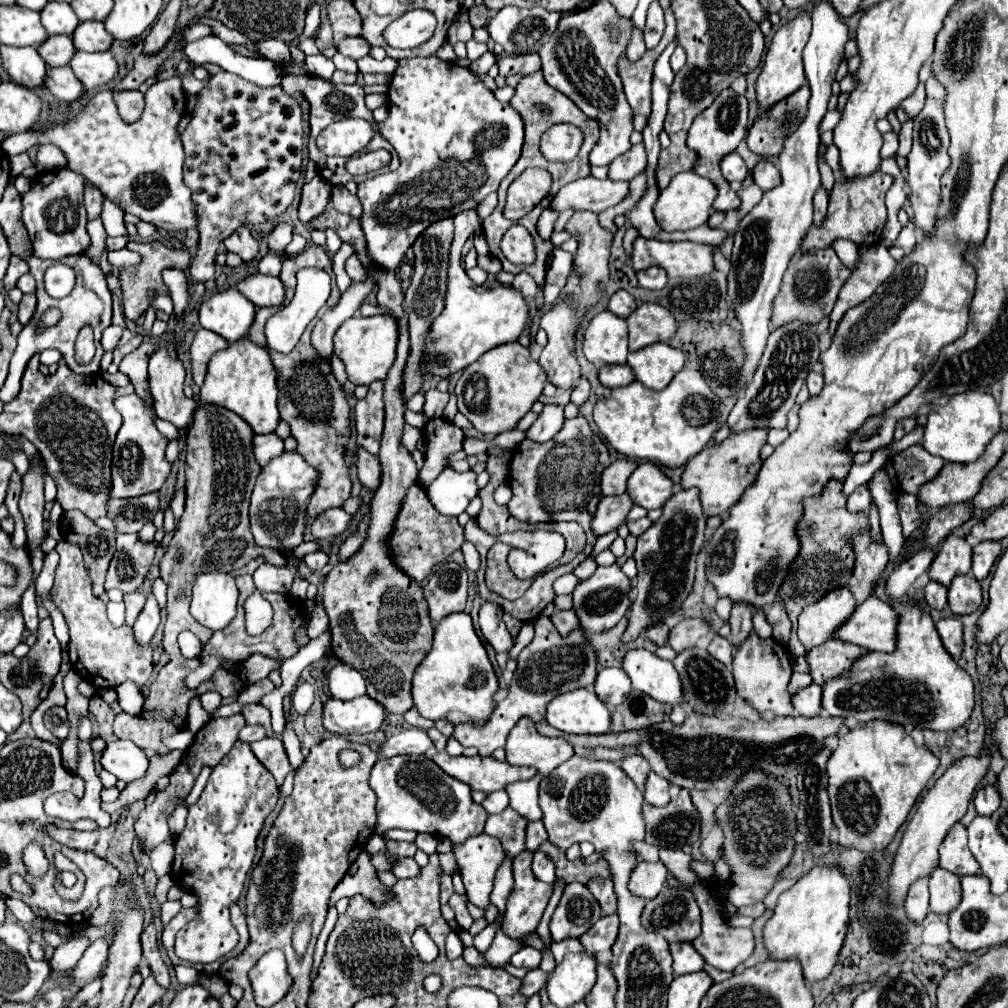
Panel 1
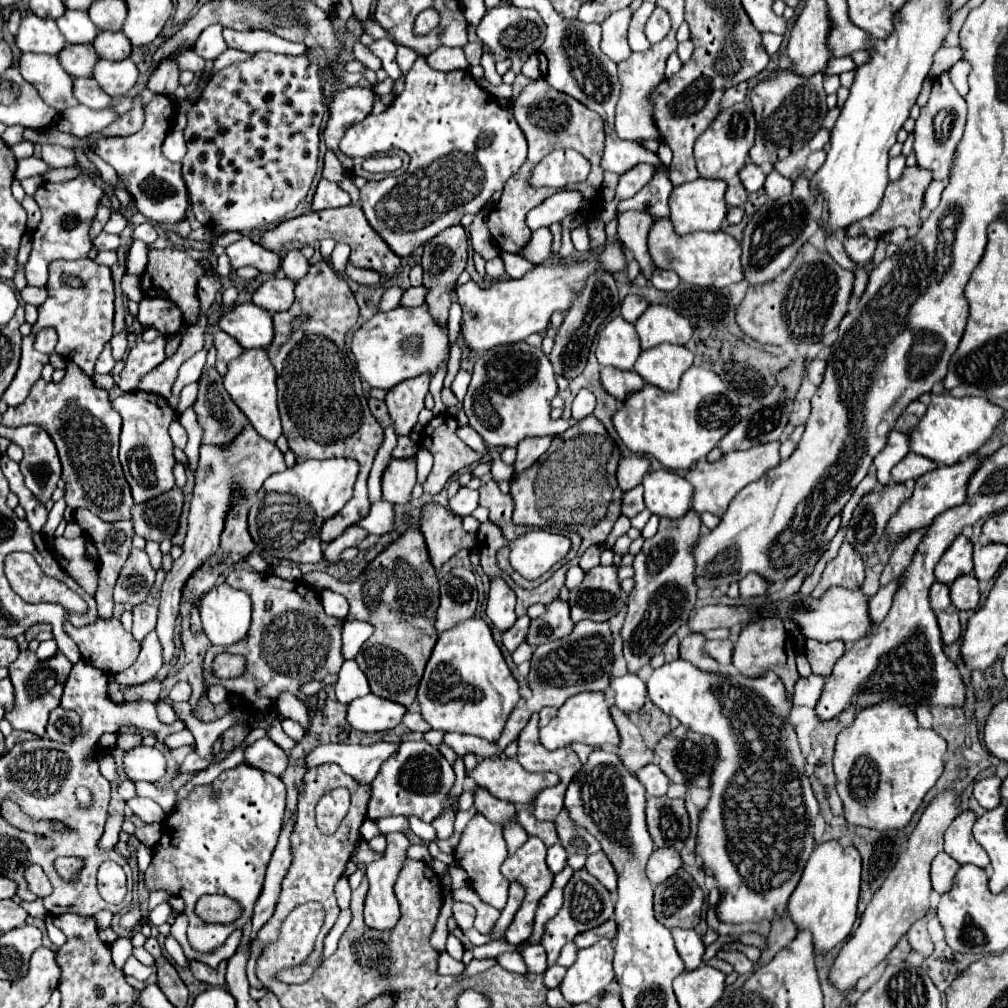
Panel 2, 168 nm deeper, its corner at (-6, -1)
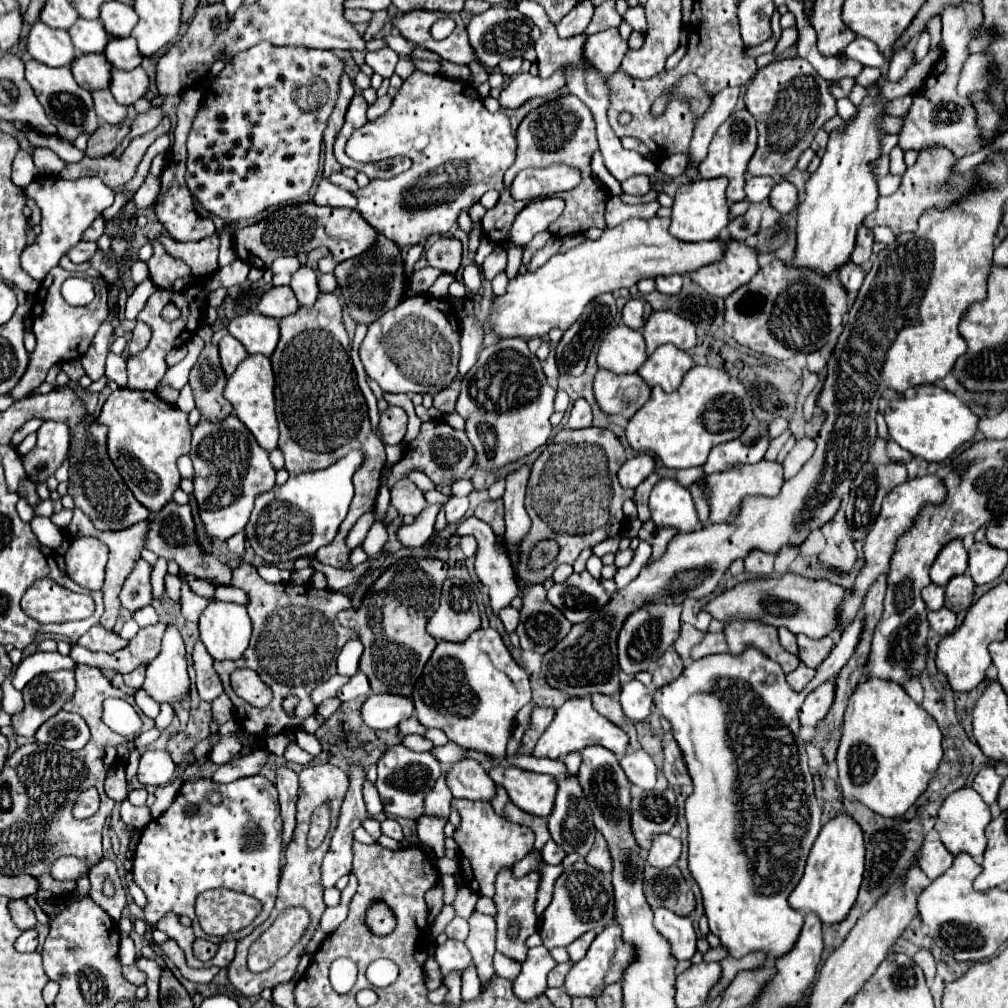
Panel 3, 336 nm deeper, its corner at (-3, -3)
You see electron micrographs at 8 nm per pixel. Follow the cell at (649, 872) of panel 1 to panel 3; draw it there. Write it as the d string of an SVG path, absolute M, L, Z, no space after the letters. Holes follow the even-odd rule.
M657 835L653 839L653 847L649 849L649 865L655 869L671 867L681 855L681 841L671 835Z

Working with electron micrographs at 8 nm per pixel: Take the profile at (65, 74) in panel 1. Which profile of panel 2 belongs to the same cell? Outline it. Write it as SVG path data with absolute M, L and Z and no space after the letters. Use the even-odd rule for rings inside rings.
M88 77L74 79L74 95L82 105L86 105L90 109L106 109L112 101L112 97L106 95L100 89L100 85L96 87L96 81L88 79Z

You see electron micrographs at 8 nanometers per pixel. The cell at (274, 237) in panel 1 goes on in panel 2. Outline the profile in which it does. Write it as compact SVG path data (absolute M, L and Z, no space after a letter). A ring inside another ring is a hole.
M298 247L290 249L282 259L282 271L292 281L300 281L302 277L306 277L308 269L310 269L310 261L300 253Z

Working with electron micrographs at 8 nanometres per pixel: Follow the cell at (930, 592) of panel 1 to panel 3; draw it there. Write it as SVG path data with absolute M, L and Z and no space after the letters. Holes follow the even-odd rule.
M927 585L923 589L923 601L927 603L929 611L939 611L943 607L943 595L945 595L945 587L939 585Z

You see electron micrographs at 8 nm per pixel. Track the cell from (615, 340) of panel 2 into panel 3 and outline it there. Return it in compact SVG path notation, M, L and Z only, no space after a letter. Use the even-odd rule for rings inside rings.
M627 325L613 327L599 345L597 365L613 373L635 373L647 359L641 331Z

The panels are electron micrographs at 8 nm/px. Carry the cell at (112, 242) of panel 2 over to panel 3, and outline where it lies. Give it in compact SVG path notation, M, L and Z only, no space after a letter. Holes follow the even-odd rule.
M81 241L81 243L75 245L75 249L71 249L71 251L67 253L67 257L69 257L73 263L83 263L83 261L89 261L89 259L95 255L97 249L99 249L97 243Z

